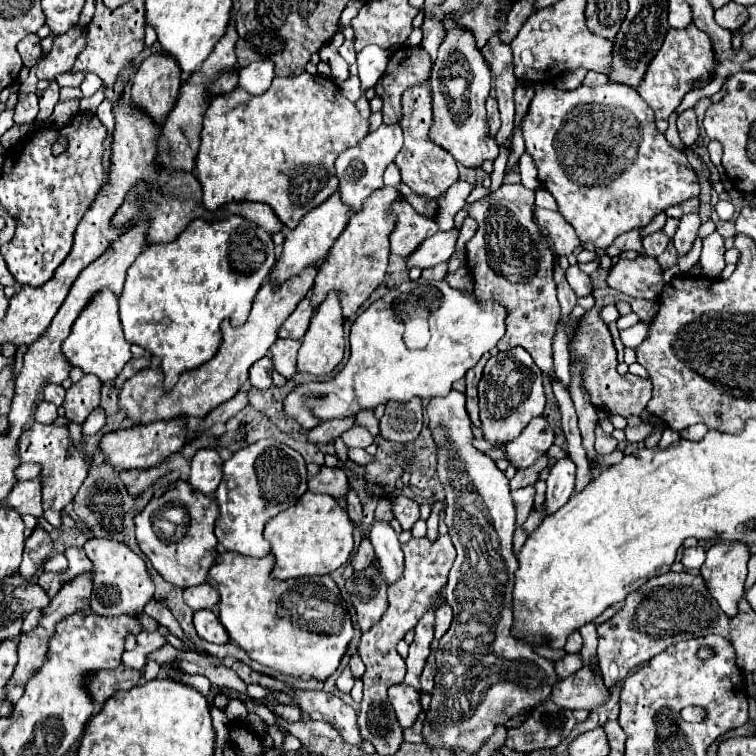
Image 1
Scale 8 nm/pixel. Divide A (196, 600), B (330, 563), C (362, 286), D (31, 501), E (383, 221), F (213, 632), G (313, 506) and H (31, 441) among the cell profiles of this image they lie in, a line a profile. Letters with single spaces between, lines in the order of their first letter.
A
B G
C E
D
F
H

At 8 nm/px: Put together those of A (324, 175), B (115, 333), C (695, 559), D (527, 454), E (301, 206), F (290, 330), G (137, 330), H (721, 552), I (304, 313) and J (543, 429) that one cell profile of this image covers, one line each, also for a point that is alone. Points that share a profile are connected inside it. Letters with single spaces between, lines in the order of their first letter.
A E
B
C
D J
F I
G
H

